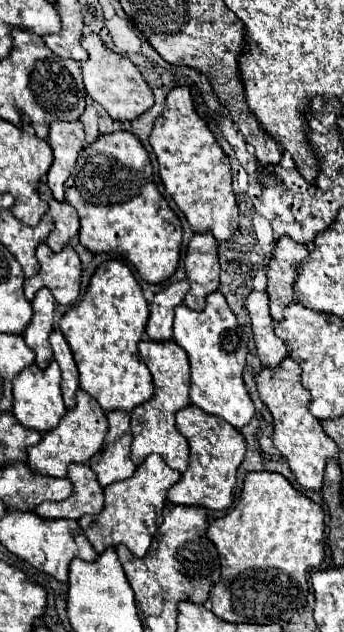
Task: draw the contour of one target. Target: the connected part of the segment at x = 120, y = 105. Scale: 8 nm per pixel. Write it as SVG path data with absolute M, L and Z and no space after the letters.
M95 33L85 35L81 45L89 53L89 61L81 63L85 91L113 119L117 119L117 121L133 121L133 119L137 119L139 115L143 115L145 111L149 111L153 107L153 91L151 91L151 87L147 85L147 81L139 73L139 69L127 57L121 57L121 55L113 53L111 49L107 49L107 45Z

